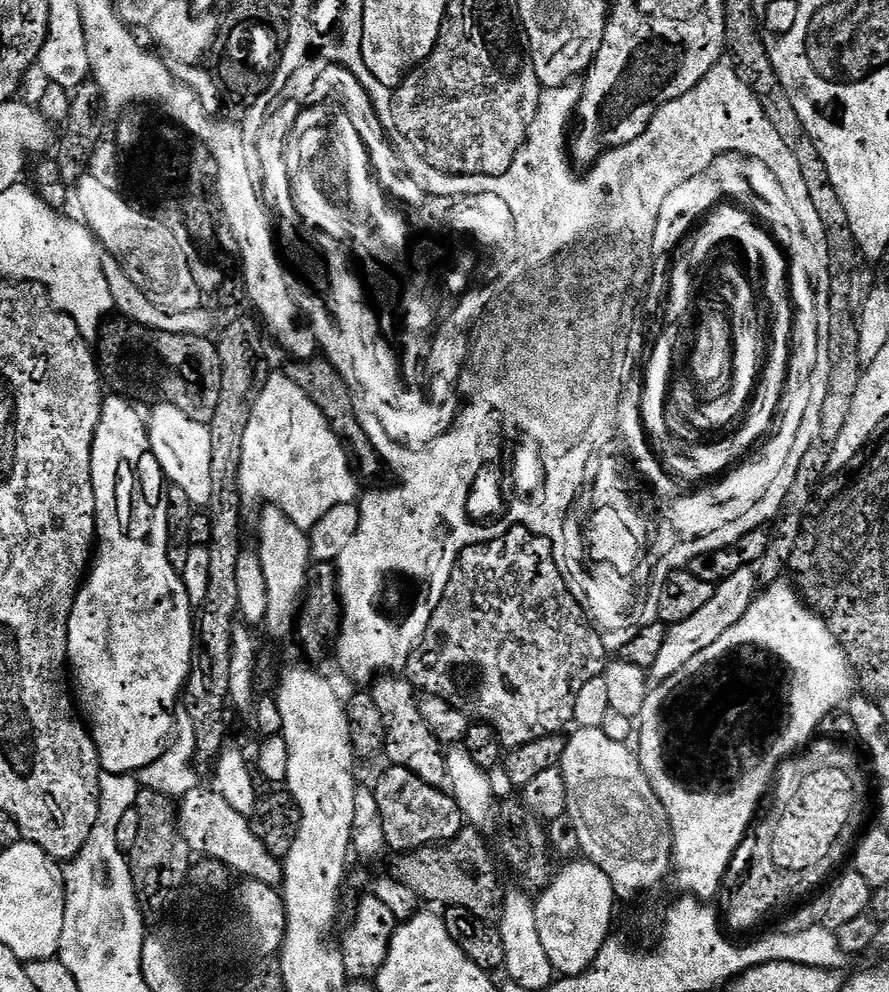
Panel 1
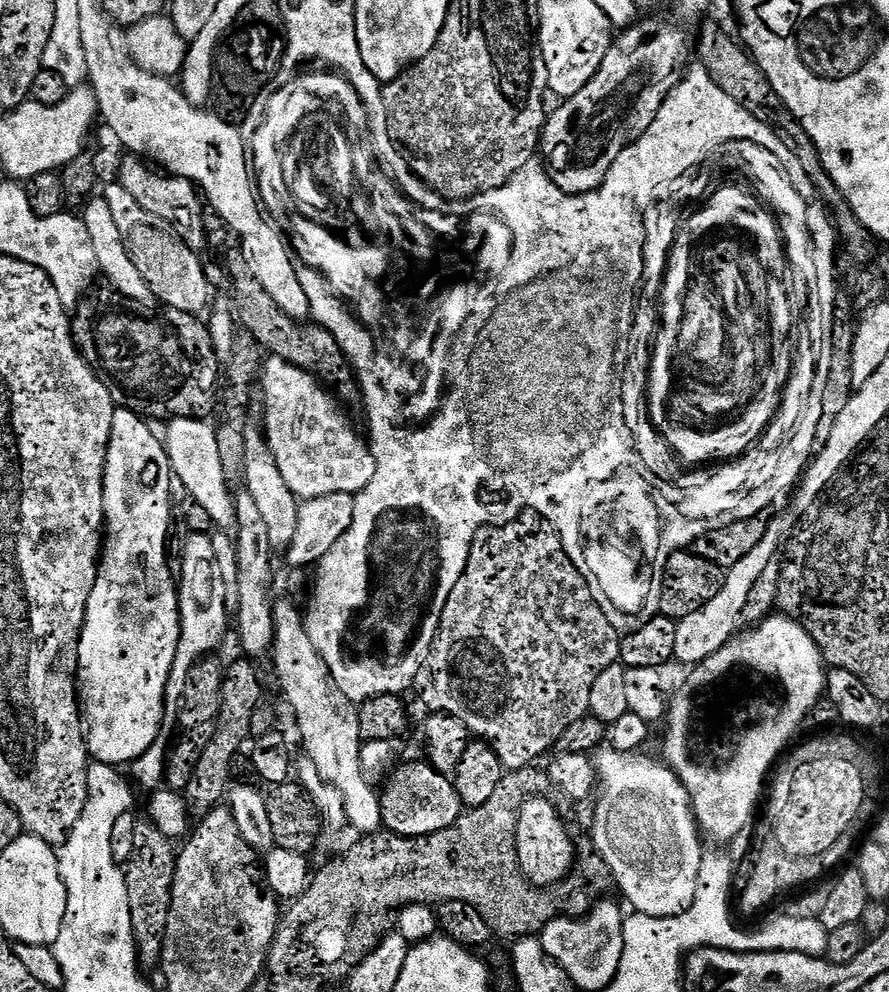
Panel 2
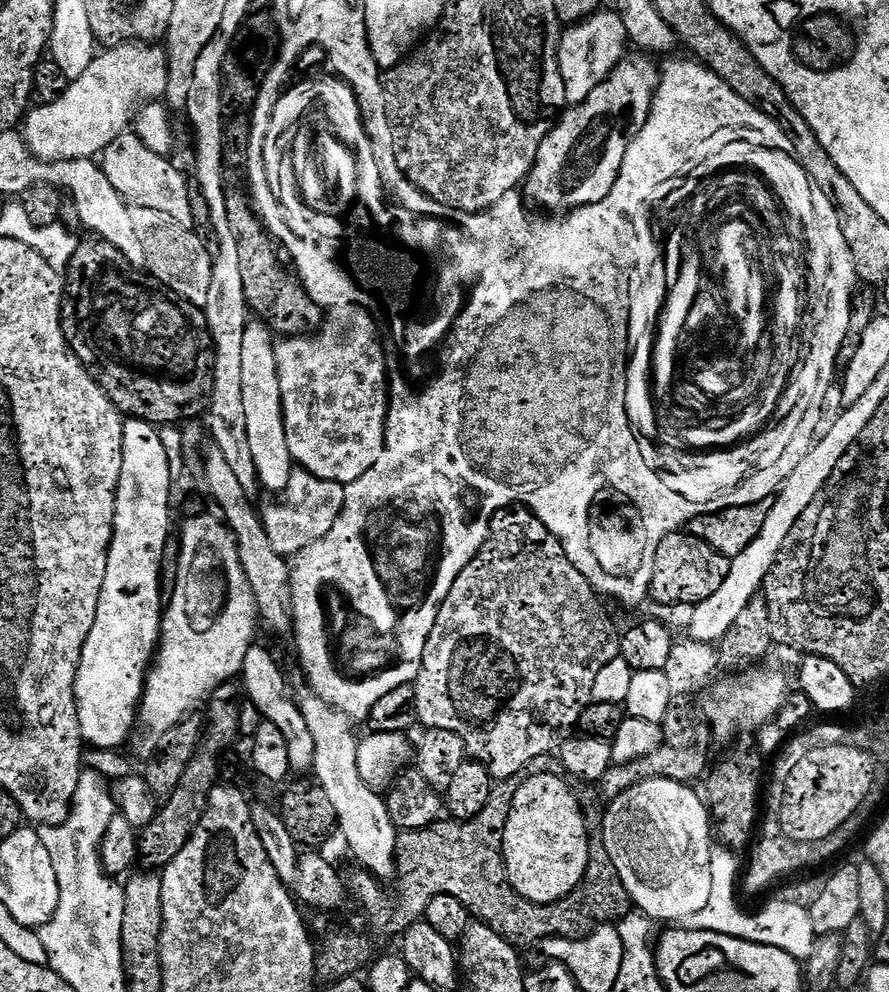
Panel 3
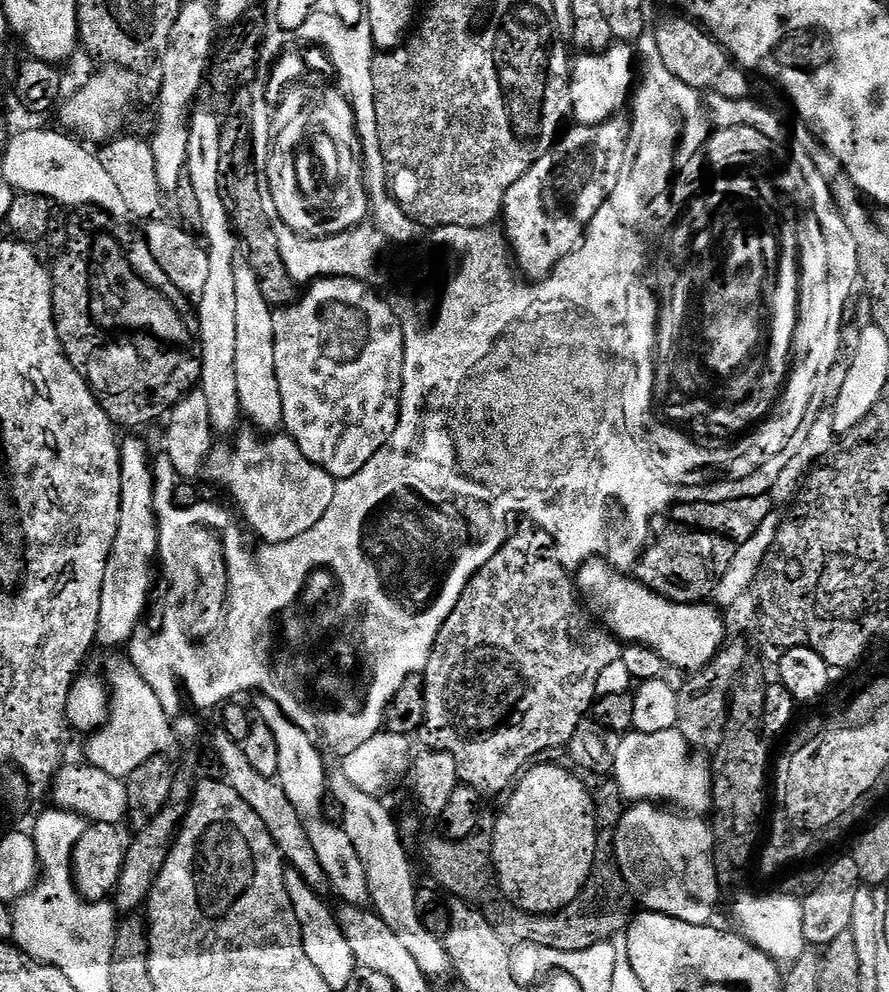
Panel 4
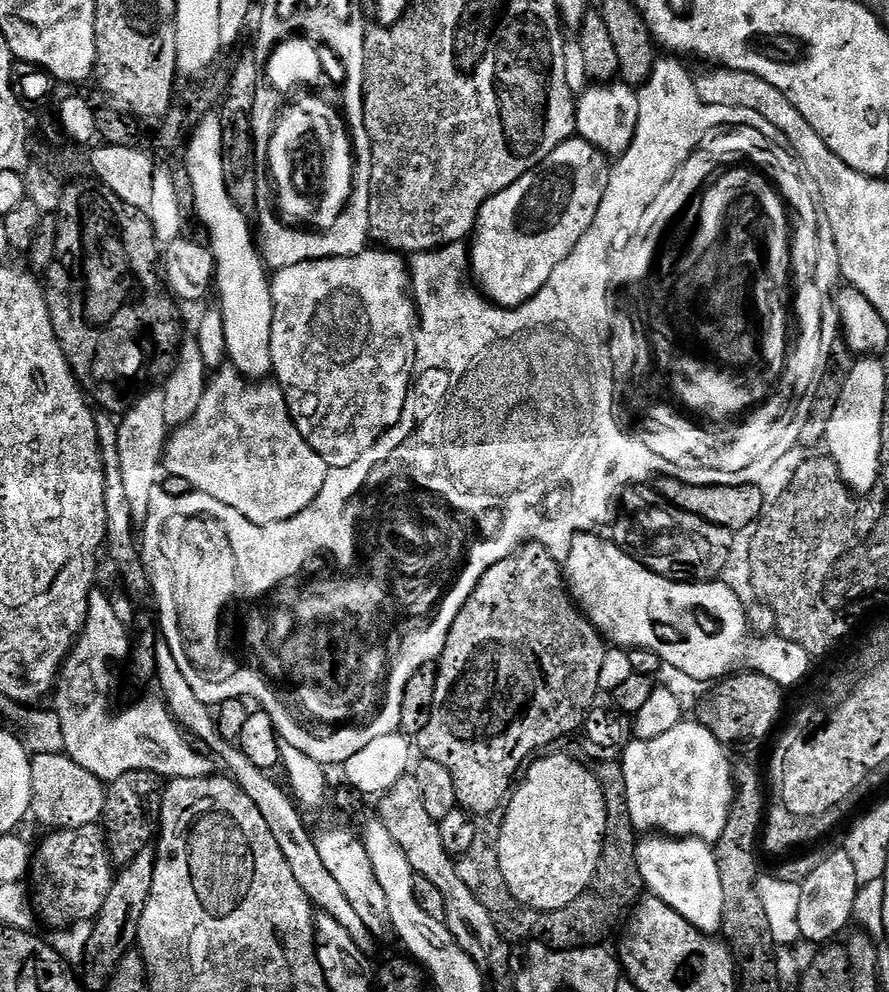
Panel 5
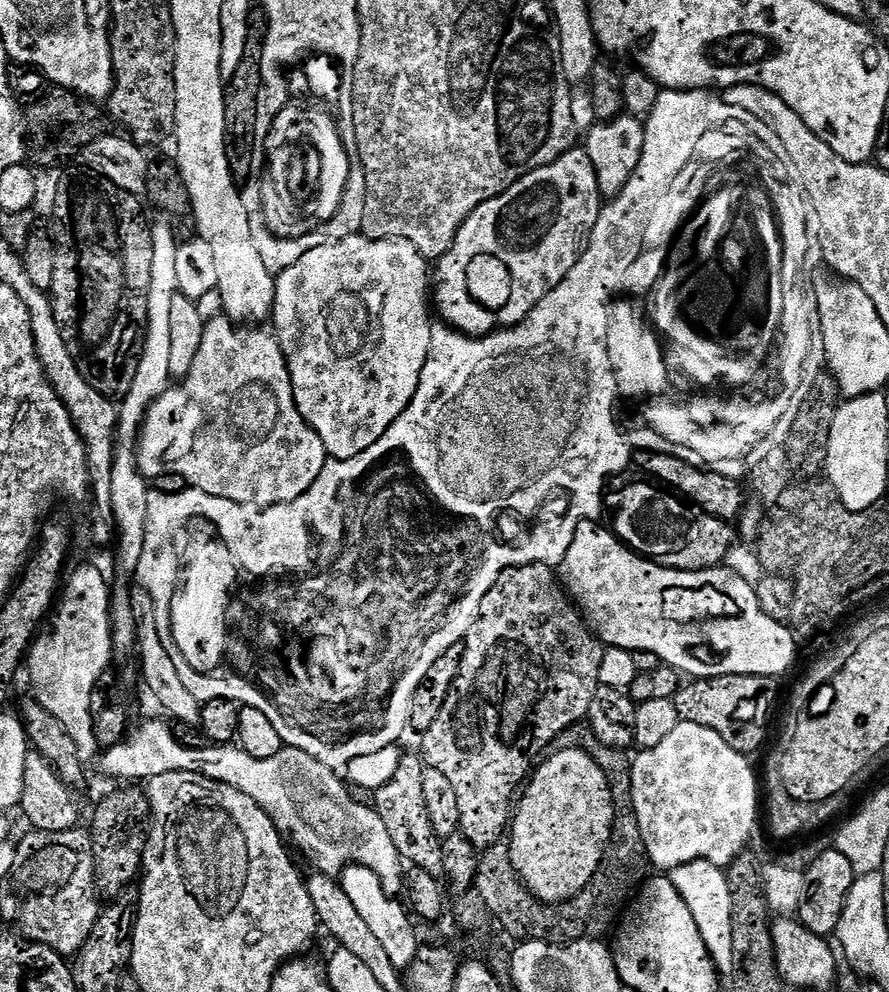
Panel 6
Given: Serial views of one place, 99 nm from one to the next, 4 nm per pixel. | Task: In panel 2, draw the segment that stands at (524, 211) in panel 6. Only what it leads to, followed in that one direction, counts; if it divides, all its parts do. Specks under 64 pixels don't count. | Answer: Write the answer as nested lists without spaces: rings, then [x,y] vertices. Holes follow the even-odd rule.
[[[637,19],[631,26],[623,29],[613,39],[606,58],[602,60],[602,66],[578,94],[563,101],[561,108],[551,109],[550,115],[545,119],[544,131],[542,133],[543,151],[548,151],[546,167],[552,174],[552,180],[566,194],[577,196],[593,192],[600,188],[610,174],[610,166],[646,130],[650,130],[650,122],[658,118],[658,110],[662,110],[662,102],[678,86],[678,82],[684,77],[684,73],[690,67],[690,36],[683,32],[676,24],[668,20],[643,20]]]

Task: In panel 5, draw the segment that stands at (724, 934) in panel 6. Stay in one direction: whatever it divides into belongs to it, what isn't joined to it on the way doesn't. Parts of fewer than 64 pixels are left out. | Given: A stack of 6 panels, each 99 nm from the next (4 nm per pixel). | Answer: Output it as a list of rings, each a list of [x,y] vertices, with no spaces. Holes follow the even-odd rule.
[[[652,834],[647,838],[649,840],[641,839],[636,846],[636,861],[638,862],[638,870],[644,879],[645,889],[651,895],[657,896],[662,902],[666,902],[666,906],[670,906],[678,914],[682,914],[682,918],[686,918],[686,922],[690,922],[698,931],[705,934],[716,934],[722,929],[722,878],[718,878],[718,862],[716,861],[716,854],[711,843],[702,840],[689,838],[669,838],[664,834]]]

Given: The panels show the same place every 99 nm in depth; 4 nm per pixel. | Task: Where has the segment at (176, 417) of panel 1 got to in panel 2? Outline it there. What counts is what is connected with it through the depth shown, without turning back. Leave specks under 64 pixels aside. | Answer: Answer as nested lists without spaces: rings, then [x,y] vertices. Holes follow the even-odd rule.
[[[172,420],[167,425],[166,447],[168,461],[172,463],[175,479],[192,495],[195,503],[210,510],[210,518],[217,529],[236,532],[236,497],[222,474],[222,462],[218,458],[218,438],[215,427],[204,420]]]

